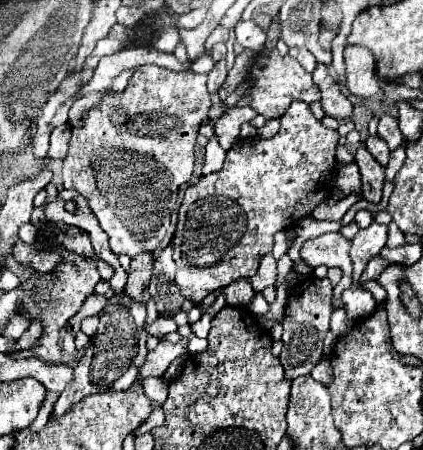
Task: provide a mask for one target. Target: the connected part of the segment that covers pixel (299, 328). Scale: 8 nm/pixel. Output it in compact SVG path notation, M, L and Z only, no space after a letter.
M310 276L290 288L284 314L284 334L282 334L284 348L280 352L280 364L288 380L308 376L312 368L322 360L322 346L324 346L322 342L330 330L330 314L332 314L332 284L328 278L318 280Z

